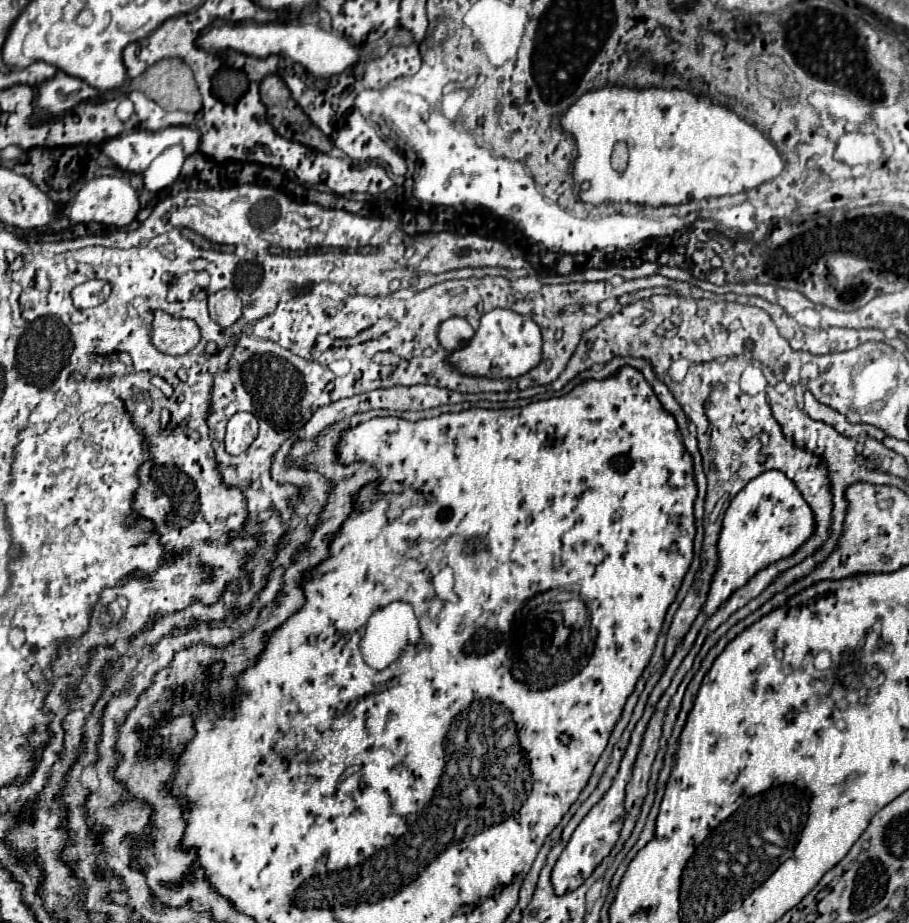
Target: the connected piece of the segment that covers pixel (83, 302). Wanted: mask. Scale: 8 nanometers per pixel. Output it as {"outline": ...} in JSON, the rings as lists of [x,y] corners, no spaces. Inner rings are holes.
{"outline":[[[93,279],[93,281],[77,285],[71,291],[71,299],[77,309],[87,309],[87,307],[95,307],[95,305],[103,303],[109,297],[109,291],[111,291],[111,287],[107,281]]]}

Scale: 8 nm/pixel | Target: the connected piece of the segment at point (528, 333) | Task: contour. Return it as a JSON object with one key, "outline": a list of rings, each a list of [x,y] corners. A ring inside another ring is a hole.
{"outline":[[[493,309],[479,321],[475,335],[461,347],[447,355],[447,361],[455,371],[469,377],[487,379],[515,379],[531,371],[541,361],[541,329],[529,317],[523,317],[509,309]]]}

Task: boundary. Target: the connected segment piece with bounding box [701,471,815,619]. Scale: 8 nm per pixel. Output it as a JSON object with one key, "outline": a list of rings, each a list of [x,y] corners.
{"outline":[[[765,471],[749,481],[731,501],[721,535],[717,541],[717,571],[709,589],[709,599],[701,609],[701,619],[715,611],[737,587],[745,585],[757,571],[775,563],[781,557],[789,557],[799,545],[803,545],[813,531],[813,511],[801,497],[799,489],[781,471]]]}

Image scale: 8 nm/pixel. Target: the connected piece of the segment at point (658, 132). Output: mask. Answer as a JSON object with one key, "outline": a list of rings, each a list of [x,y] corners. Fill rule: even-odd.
{"outline":[[[607,85],[597,91],[599,93],[585,91],[573,107],[559,115],[561,129],[573,135],[577,143],[577,157],[571,165],[575,187],[589,183],[589,189],[579,193],[585,203],[637,203],[651,207],[679,205],[691,199],[735,195],[759,187],[765,181],[777,179],[785,169],[785,159],[777,147],[753,123],[747,123],[735,111],[711,101],[707,95],[683,89],[631,89],[623,85]],[[619,141],[629,145],[629,165],[623,175],[617,175],[611,169],[611,151]]]}

